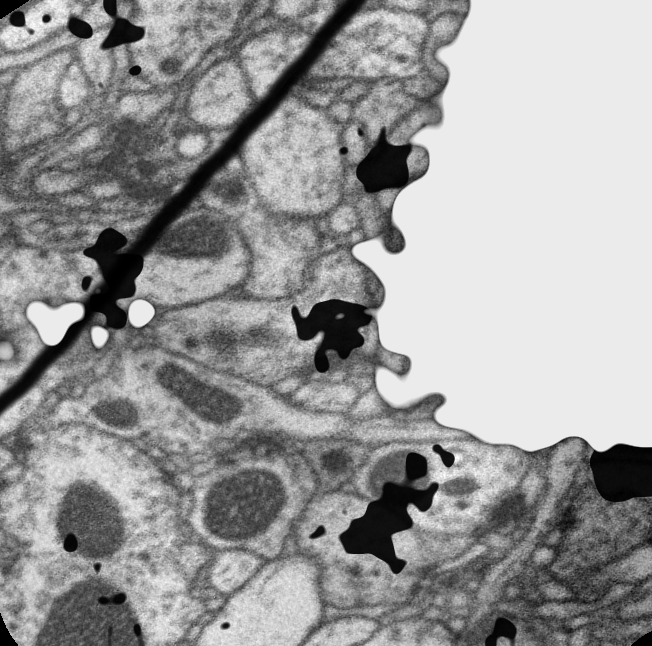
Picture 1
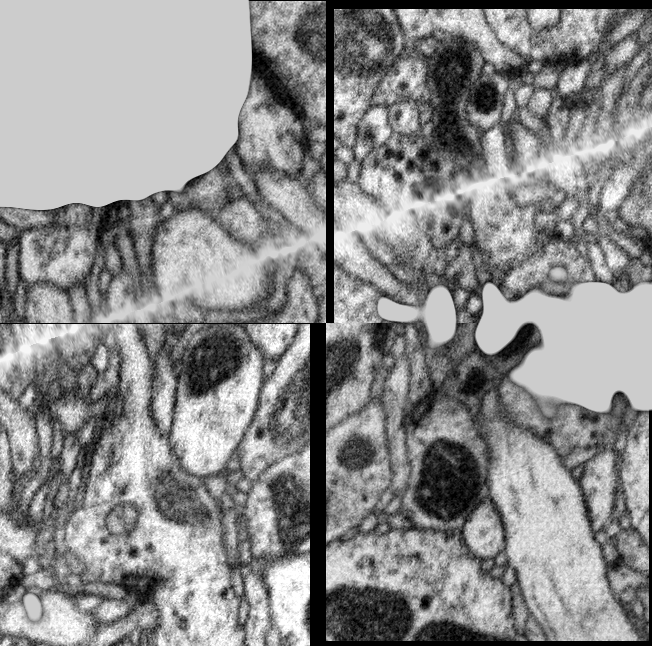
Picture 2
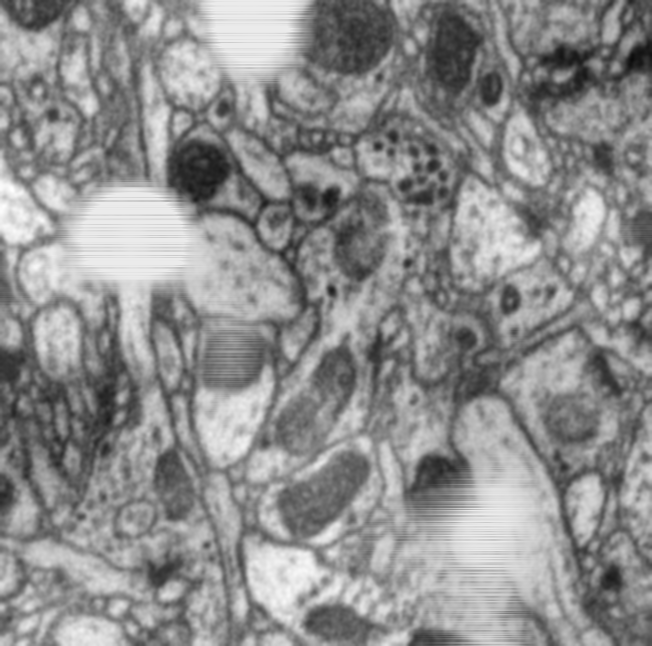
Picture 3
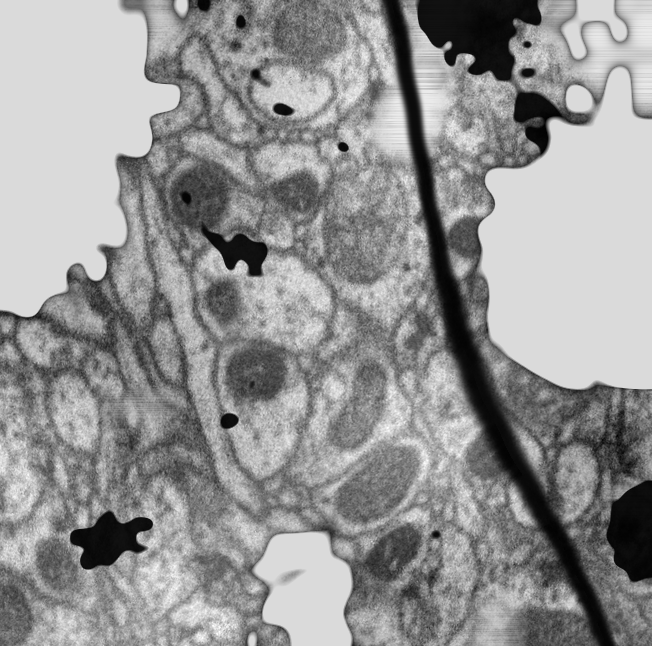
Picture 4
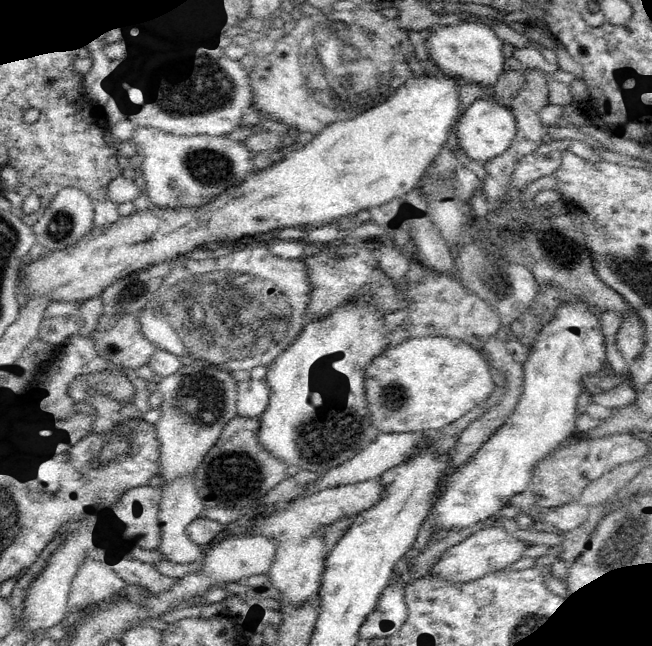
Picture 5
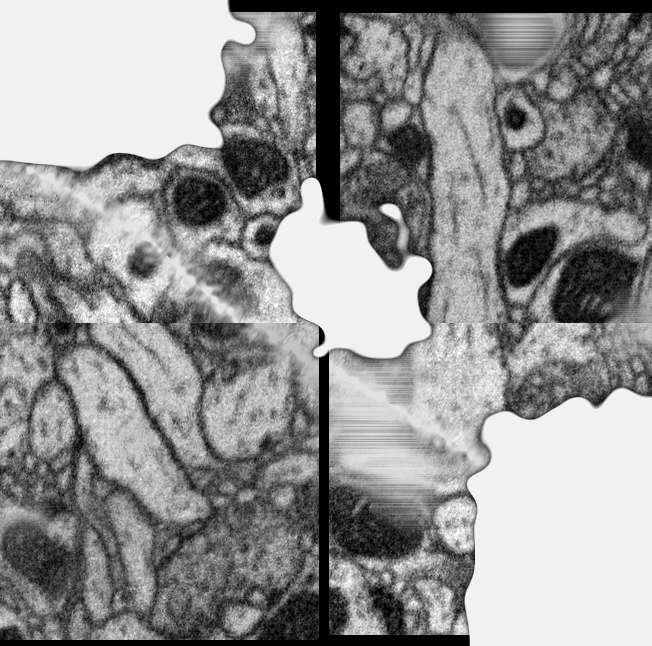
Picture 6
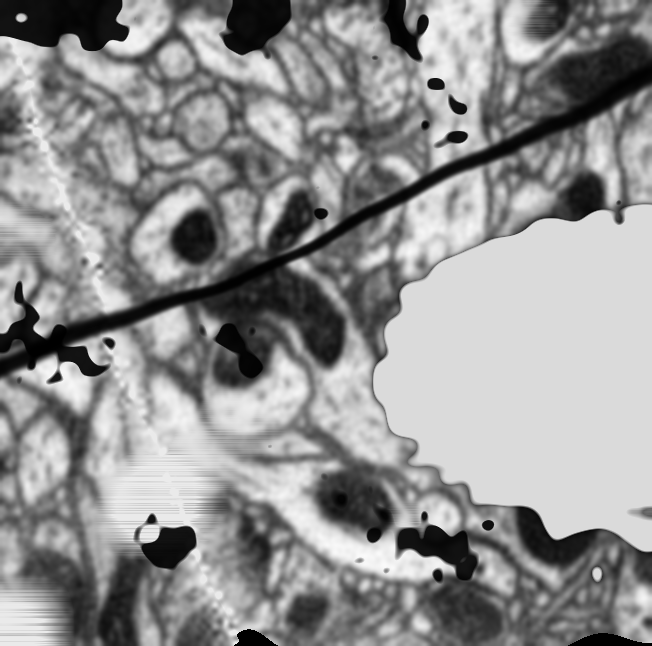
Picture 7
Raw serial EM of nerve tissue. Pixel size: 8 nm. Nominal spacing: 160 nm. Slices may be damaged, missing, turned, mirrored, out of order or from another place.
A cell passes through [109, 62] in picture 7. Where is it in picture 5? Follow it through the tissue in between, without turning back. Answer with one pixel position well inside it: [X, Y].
[181, 504]

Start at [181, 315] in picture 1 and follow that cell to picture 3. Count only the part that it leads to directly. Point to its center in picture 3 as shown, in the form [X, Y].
[353, 267]

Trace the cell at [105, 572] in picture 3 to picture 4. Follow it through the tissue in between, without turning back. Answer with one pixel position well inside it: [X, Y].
[227, 624]

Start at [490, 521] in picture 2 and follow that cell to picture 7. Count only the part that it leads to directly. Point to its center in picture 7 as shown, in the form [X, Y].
[439, 518]

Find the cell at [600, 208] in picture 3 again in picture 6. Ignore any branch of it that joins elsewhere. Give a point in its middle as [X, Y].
[591, 290]

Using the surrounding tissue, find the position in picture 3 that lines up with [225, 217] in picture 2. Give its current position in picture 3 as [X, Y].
[234, 213]

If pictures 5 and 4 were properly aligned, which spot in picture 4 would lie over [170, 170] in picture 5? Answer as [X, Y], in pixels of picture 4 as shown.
[476, 195]

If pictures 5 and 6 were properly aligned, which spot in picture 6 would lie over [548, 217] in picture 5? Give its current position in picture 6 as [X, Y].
[367, 561]

